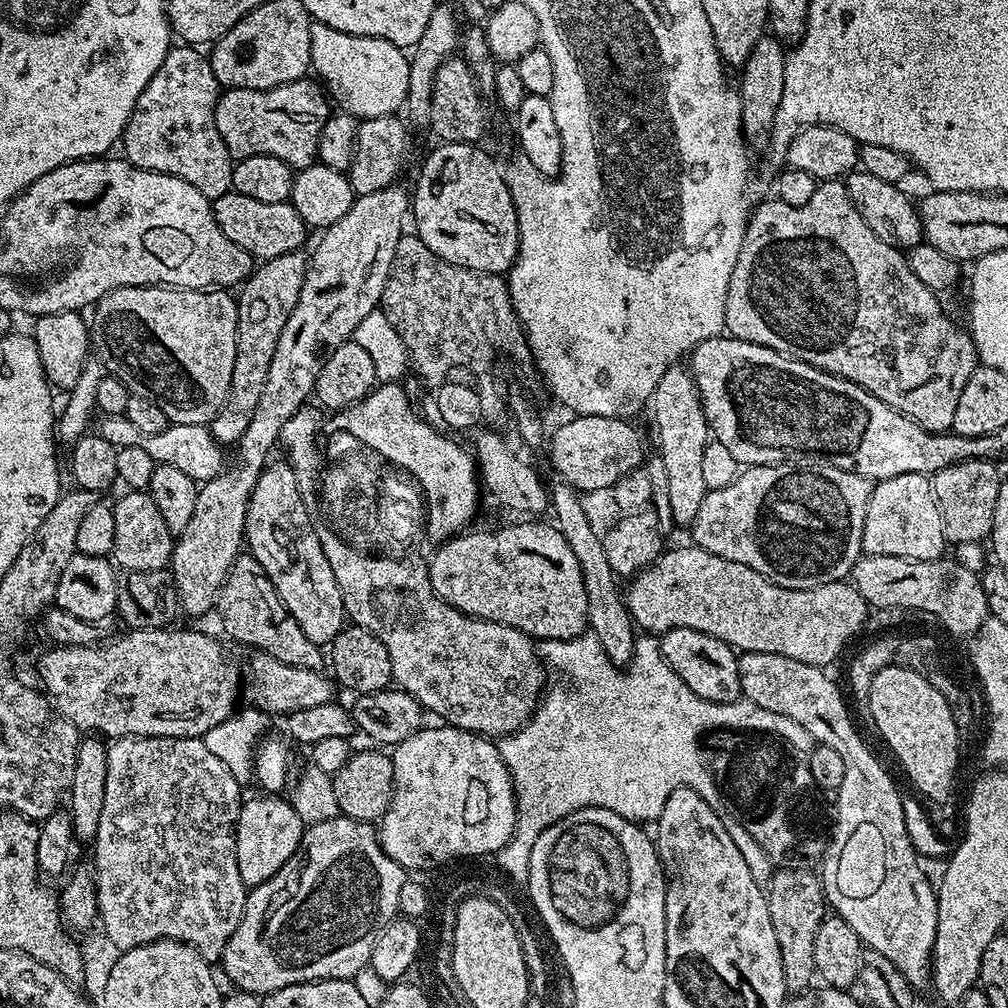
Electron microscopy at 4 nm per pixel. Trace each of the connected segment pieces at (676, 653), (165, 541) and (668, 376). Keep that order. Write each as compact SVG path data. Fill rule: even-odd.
M671 628L659 637L660 653L698 698L712 704L736 704L741 699L740 661L732 645L689 628Z
M128 490L117 504L111 505L114 514L114 546L111 559L125 573L158 572L169 567L174 549L174 534L166 526L154 498L144 490Z
M668 370L652 393L651 404L652 416L656 419L656 440L660 443L658 459L665 467L666 478L669 479L666 505L672 511L674 523L692 526L704 501L704 493L708 491L706 482L702 482L702 454L710 439L710 429L708 419L704 417L700 393L687 371Z

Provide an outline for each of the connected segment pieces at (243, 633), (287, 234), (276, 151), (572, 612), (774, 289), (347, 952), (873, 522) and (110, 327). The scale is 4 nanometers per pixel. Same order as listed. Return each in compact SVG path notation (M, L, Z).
M241 554L232 563L232 569L218 588L218 612L219 608L225 630L238 643L261 648L265 657L288 664L291 668L320 670L325 667L326 656L320 653L323 652L321 645L310 642L310 638L302 634L302 626L298 626L298 622L294 622L294 618L281 605L280 595L251 554Z
M235 190L212 201L212 213L222 234L226 234L226 238L230 238L230 242L234 242L241 253L260 256L261 261L301 251L305 247L304 239L310 233L309 225L305 224L291 202L258 202L258 198L246 198L246 194L238 194Z
M312 78L277 88L230 88L221 91L216 101L216 129L236 160L273 156L282 158L294 170L308 168L318 160L320 136L330 119L328 104L325 89Z
M551 523L548 524L512 524L509 528L502 529L501 532L484 532L481 536L476 537L465 535L463 538L460 538L465 538L465 540L454 538L445 543L441 553L430 564L432 583L434 583L440 599L445 600L450 607L457 608L457 610L463 612L465 616L482 620L493 620L495 624L505 624L511 628L518 629L519 632L524 633L529 638L535 638L537 641L540 639L563 642L585 635L588 600L584 597L584 575L580 569L578 558L574 558L574 550L570 550L570 546L564 535L560 533L559 528L553 526Z
M843 179L817 183L814 198L810 198L806 206L790 206L779 198L771 199L765 204L758 205L757 208L755 205L748 222L748 231L744 234L744 241L740 243L740 259L736 261L732 271L726 298L725 329L737 340L745 340L763 348L773 348L776 352L790 357L791 360L801 360L810 366L821 368L823 372L832 372L835 376L860 384L872 396L890 405L897 412L903 412L905 416L920 412L920 416L924 416L924 421L928 420L928 424L932 424L932 432L947 433L954 422L960 392L966 386L970 374L978 367L976 342L973 337L967 331L964 333L956 329L955 322L944 313L944 308L940 305L941 297L931 288L926 287L918 278L918 274L912 272L907 255L895 244L878 238L878 234L874 234L874 230L866 226L862 214L850 198L847 183Z
M343 814L330 818L326 822L318 822L310 834L305 835L302 841L302 857L304 856L304 869L300 872L300 877L296 880L296 885L288 892L285 900L280 900L276 908L272 908L272 887L271 883L257 884L247 893L245 902L245 912L242 914L241 924L237 926L228 945L224 948L222 965L224 972L241 988L244 994L267 994L277 992L286 986L295 984L310 984L314 980L352 980L360 971L368 968L368 959L378 942L378 938L387 930L389 924L397 919L399 913L399 894L406 881L405 869L401 868L398 862L394 862L380 844L377 829L367 820L355 820Z
M925 473L898 474L872 488L860 546L867 555L897 556L902 560L939 560L945 555L942 518L932 493L932 481Z
M116 286L107 292L101 300L97 300L91 309L90 315L90 340L94 345L95 355L111 375L117 376L128 387L129 393L153 400L164 407L169 421L175 424L211 425L212 420L220 412L220 407L228 400L230 378L234 374L234 358L236 357L236 309L237 301L227 296L224 290L201 290L194 288L144 288L148 286Z

